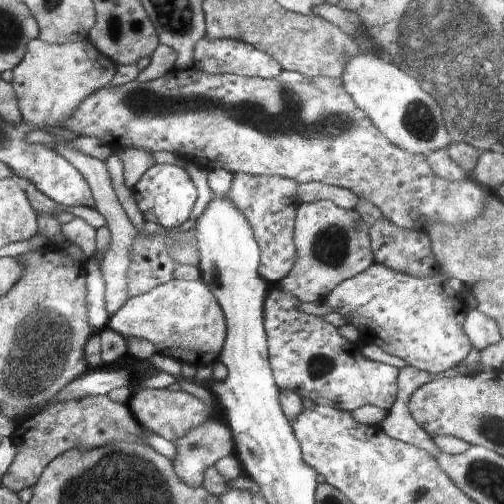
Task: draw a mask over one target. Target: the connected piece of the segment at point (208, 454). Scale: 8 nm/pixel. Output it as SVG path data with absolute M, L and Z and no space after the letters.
M206 418L202 425L194 426L192 430L188 430L184 436L176 438L173 441L176 450L176 456L171 461L174 472L178 478L188 484L190 487L202 487L204 482L204 472L206 468L214 466L218 460L226 458L226 456L236 455L235 441L231 438L231 430L229 426L221 423L219 420Z

